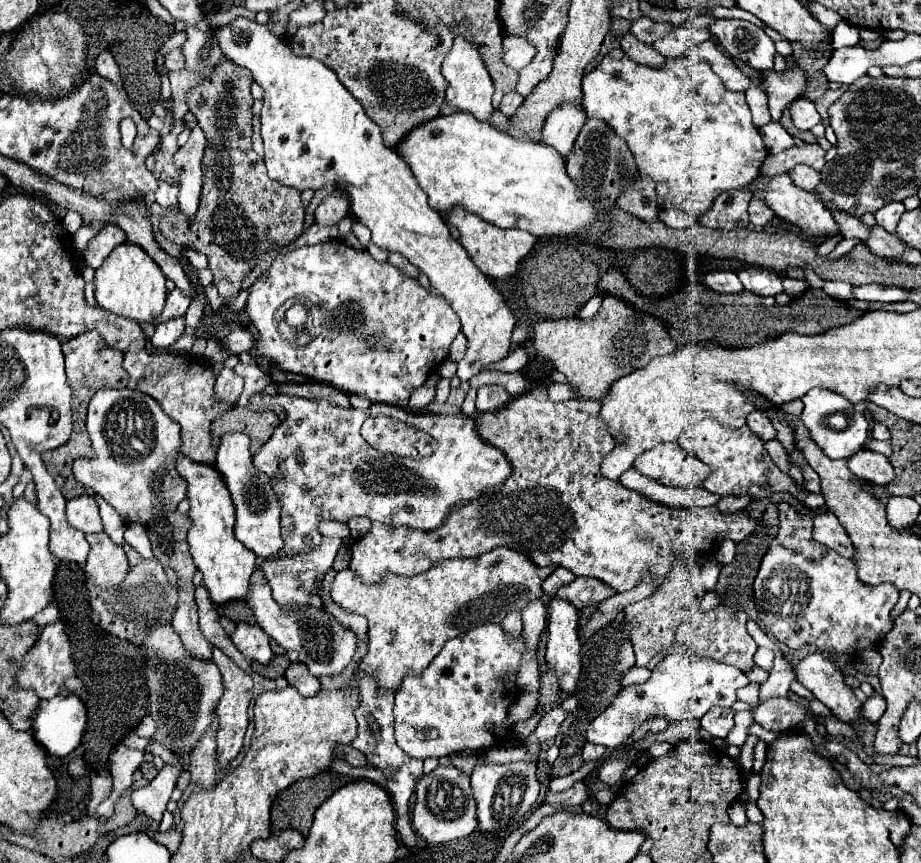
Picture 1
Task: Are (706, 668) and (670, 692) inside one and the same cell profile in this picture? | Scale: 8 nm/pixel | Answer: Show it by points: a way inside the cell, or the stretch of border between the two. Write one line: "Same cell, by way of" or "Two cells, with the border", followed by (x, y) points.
Same cell, by way of (687, 675)

